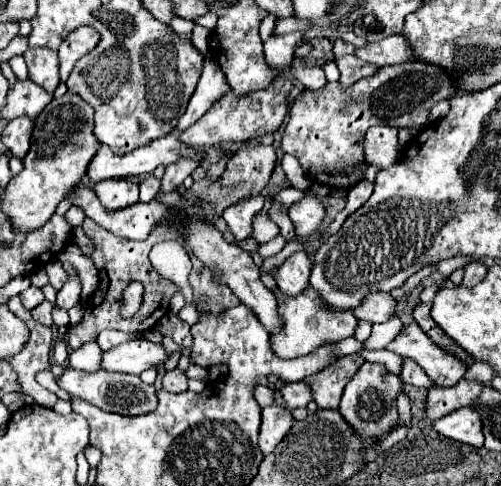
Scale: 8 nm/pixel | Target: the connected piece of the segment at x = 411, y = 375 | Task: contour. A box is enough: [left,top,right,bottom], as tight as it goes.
[399,358,433,388]

